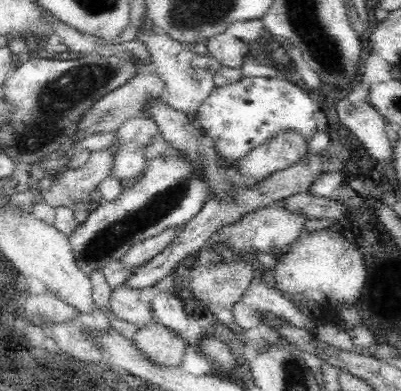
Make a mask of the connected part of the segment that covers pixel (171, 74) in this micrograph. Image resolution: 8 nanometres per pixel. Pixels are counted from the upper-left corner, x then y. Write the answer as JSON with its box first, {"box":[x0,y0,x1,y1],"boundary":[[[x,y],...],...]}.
{"box":[136,29,222,122],"boundary":[[[139,29],[136,38],[141,40],[150,52],[154,64],[149,70],[156,72],[165,81],[167,92],[165,103],[173,110],[184,114],[189,121],[195,122],[199,107],[215,88],[213,78],[219,72],[222,64],[207,54],[202,55],[187,51],[179,41],[160,31],[153,33]]]}

